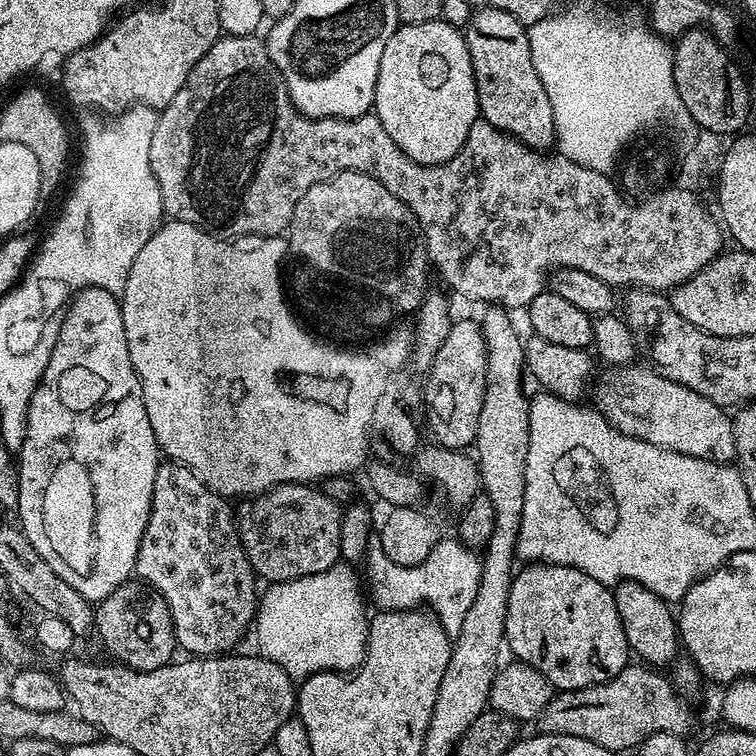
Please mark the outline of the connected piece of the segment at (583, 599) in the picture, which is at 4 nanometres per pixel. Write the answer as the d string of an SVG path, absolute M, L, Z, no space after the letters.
M543 562L529 563L524 569L521 567L512 578L506 606L504 639L507 651L512 651L519 663L538 670L538 674L552 683L553 689L562 692L582 690L613 680L628 667L630 649L612 593L609 585L590 578L590 574L582 574L582 570L577 568Z

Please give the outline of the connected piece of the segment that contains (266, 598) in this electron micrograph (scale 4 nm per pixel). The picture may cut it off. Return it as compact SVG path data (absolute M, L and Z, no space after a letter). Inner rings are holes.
M337 562L322 574L310 574L293 580L272 582L263 589L258 600L254 621L254 636L259 655L282 666L293 678L312 676L315 672L338 672L351 674L364 662L368 649L368 625L370 612L364 609L364 596L360 593L357 569L347 562Z

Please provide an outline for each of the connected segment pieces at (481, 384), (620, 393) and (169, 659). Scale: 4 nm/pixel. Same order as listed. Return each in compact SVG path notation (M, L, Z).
M457 319L438 346L438 354L432 360L423 391L422 410L428 415L428 428L432 431L431 439L440 447L468 450L475 445L479 414L483 408L483 394L486 393L487 360L487 346L484 344L481 325L475 319L474 321Z
M620 366L608 370L594 384L596 411L602 413L619 432L650 442L650 446L687 456L703 456L717 462L728 462L735 457L732 416L725 409L678 382L670 382L670 378L651 366L636 367Z
M130 578L114 594L105 600L99 601L94 608L94 632L100 635L102 643L108 647L113 661L119 662L125 668L132 668L135 672L149 672L158 670L162 666L173 663L175 652L178 652L176 635L174 634L170 610L166 602L156 593L149 584L139 578Z

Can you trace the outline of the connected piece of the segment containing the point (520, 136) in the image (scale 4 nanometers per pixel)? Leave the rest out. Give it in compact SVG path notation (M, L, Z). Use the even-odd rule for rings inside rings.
M476 8L463 33L466 46L470 50L470 62L474 66L474 82L478 90L478 106L482 119L506 135L522 141L528 148L551 149L556 142L554 110L550 106L550 98L546 98L546 86L542 86L542 78L538 78L538 70L534 70L528 28L520 24L514 14L506 14L506 10Z

